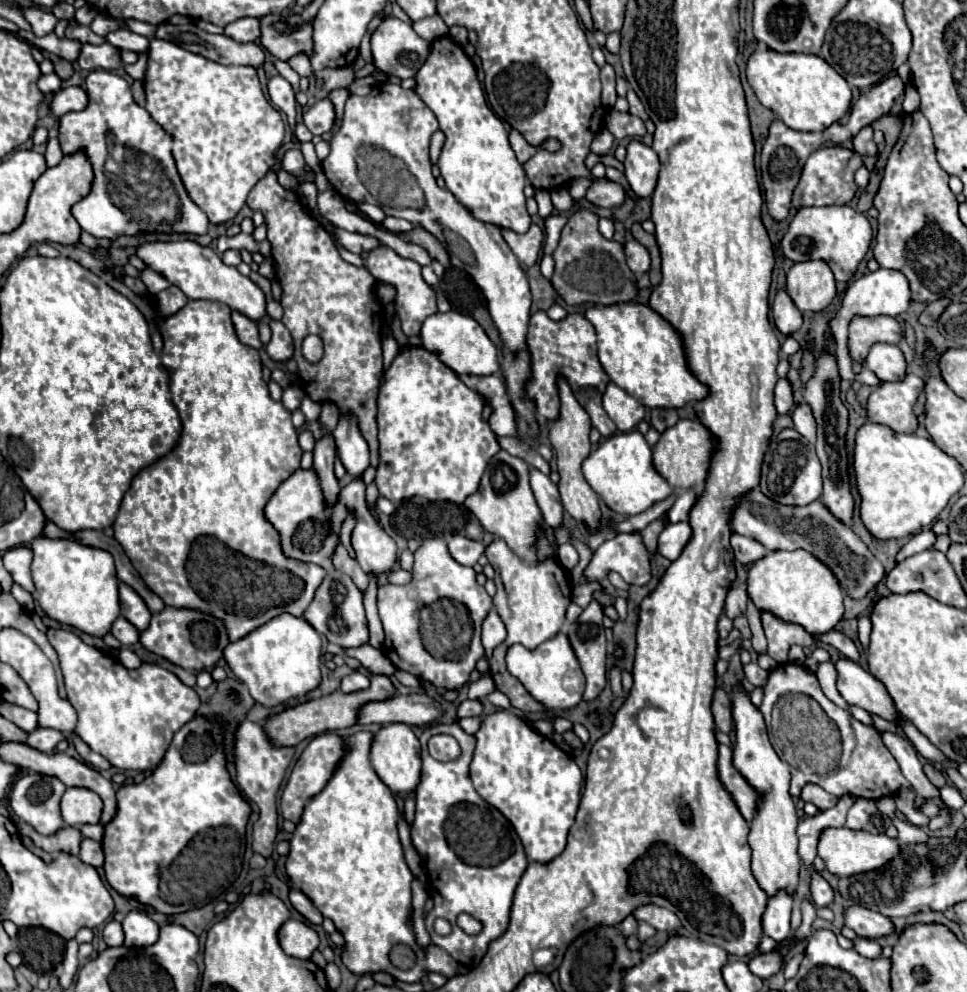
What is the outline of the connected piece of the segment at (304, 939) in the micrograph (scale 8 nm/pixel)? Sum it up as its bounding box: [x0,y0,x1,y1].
[279,920,319,960]

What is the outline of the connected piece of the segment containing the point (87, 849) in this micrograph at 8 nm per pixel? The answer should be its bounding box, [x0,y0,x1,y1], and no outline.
[79,838,103,868]

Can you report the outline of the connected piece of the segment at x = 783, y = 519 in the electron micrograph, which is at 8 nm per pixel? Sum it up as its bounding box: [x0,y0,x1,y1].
[731,488,885,600]

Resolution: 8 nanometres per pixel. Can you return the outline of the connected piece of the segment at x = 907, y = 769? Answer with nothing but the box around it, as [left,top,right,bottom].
[881,732,945,808]

